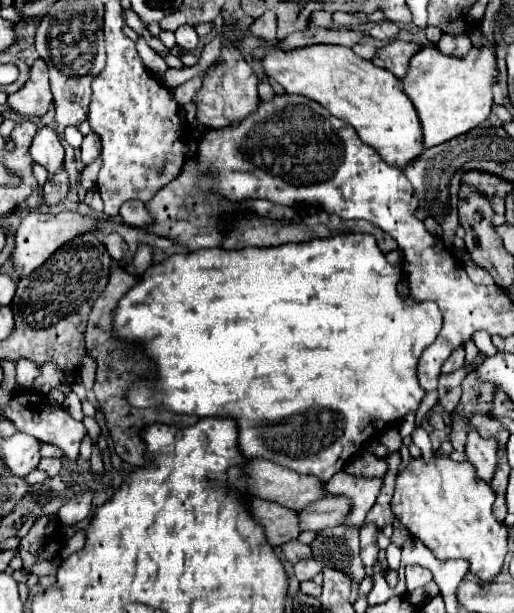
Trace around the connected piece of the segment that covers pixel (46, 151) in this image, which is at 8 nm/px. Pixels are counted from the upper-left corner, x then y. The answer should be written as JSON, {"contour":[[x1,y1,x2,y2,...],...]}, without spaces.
{"contour":[[49,127,37,131,31,143,31,157,35,163,43,165,49,175,55,175,65,161,65,149,57,137,57,133]]}

